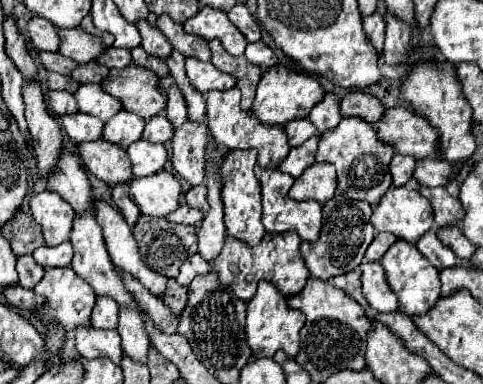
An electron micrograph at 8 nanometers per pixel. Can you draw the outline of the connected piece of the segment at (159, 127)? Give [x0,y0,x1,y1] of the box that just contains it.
[143,115,173,143]

